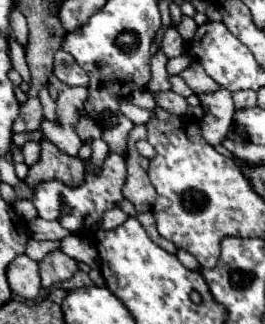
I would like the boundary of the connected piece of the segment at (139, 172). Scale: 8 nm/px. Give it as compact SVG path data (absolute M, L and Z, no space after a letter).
M136 125L130 133L130 141L128 141L128 175L126 175L126 183L124 183L124 197L130 199L136 207L136 211L150 211L156 203L156 189L152 187L146 171L140 167L138 159L138 151L134 147L134 143L140 139L140 137L146 137L146 125Z

